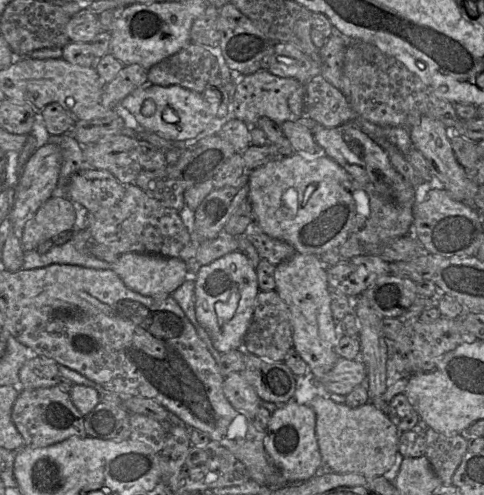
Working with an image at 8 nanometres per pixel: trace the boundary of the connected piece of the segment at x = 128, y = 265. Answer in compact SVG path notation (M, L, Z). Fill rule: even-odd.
M125 253L112 270L131 290L143 296L169 296L186 279L187 263L174 257L148 253Z

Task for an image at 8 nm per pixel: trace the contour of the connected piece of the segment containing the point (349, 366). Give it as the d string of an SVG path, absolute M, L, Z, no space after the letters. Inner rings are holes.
M337 359L333 368L319 382L333 394L346 396L366 380L366 367L361 360Z

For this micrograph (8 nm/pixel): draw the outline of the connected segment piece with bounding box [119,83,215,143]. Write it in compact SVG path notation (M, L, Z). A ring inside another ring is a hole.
M147 83L127 95L119 106L131 113L136 119L139 127L144 131L153 132L171 142L180 142L187 139L195 139L215 119L211 113L209 103L204 99L202 93L191 91L179 85L160 86ZM146 100L152 100L155 111L151 115L143 115L141 109ZM166 108L173 108L179 116L179 122L173 124L164 121L163 112Z

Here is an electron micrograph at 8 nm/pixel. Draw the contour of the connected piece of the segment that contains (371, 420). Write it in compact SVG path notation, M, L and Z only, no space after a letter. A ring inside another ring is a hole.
M315 397L311 407L316 414L316 436L322 464L339 474L357 473L383 476L403 456L399 453L400 432L388 415L372 403L357 408Z

